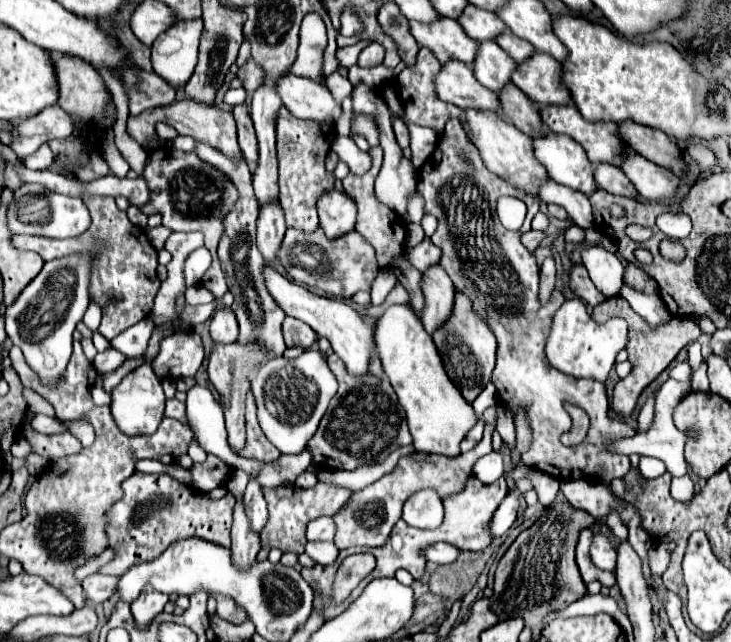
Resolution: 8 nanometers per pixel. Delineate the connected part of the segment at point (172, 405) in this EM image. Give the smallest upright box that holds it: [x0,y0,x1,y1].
[165,399,187,423]

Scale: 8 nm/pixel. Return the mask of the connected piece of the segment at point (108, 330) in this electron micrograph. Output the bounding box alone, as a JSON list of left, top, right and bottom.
[13,195,159,339]

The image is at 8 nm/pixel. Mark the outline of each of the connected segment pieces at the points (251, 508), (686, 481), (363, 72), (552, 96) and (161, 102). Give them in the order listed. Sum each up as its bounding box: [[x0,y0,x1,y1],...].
[[243,473,267,533],[671,475,693,501],[348,61,405,87],[513,53,571,105],[127,71,179,115]]

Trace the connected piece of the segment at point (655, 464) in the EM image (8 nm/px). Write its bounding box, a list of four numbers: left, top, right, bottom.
[639,457,665,479]

